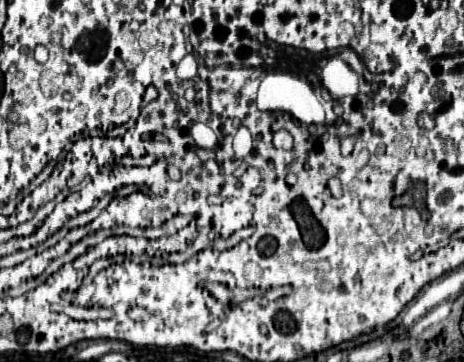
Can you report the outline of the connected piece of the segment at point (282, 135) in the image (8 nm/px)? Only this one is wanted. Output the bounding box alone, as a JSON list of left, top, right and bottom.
[273,130,293,149]

